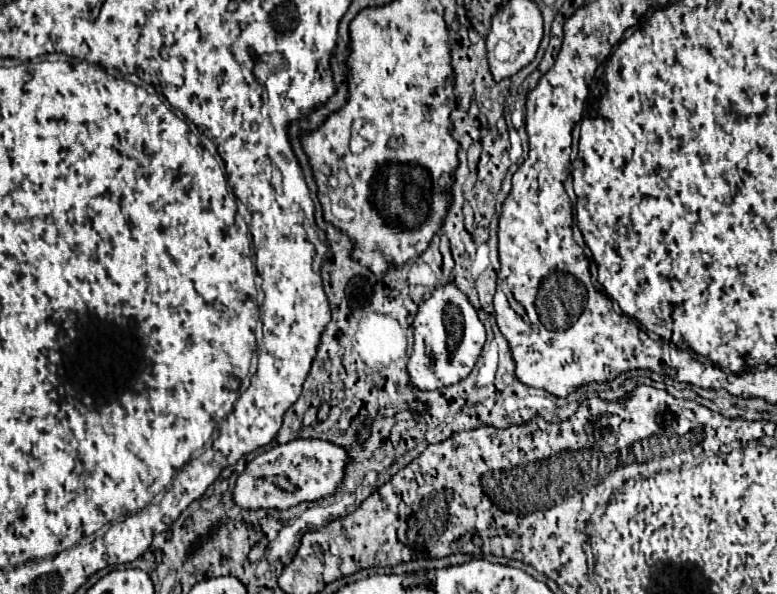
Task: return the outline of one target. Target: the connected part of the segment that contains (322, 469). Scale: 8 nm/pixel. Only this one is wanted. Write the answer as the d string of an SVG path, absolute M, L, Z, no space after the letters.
M291 440L277 444L271 450L259 454L247 464L245 472L237 478L235 502L241 508L277 508L285 510L301 502L315 502L337 492L345 478L345 468L351 462L347 450L327 440Z

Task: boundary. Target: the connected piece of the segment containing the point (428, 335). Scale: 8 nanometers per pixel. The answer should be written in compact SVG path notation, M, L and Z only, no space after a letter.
M443 286L419 306L415 316L415 350L407 364L411 384L421 390L437 390L467 378L485 344L485 326L467 296L455 286Z

